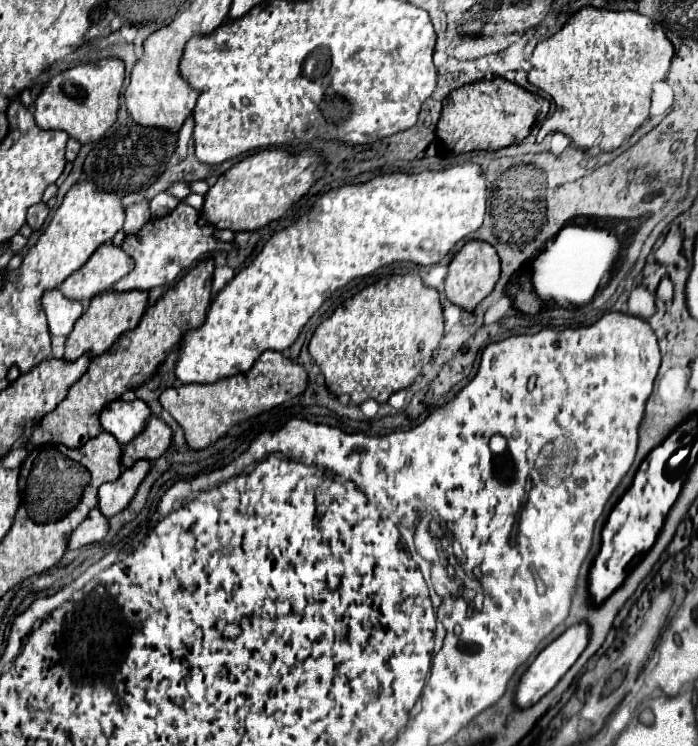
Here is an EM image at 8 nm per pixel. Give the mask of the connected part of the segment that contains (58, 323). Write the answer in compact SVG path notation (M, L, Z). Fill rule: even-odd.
M51 290L43 296L43 310L47 314L49 332L53 336L67 336L81 318L83 304L65 298L59 290Z

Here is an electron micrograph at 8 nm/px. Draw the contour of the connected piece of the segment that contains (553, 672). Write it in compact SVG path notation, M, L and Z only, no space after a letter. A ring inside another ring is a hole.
M577 622L571 628L567 628L557 640L553 640L547 648L543 648L539 652L539 656L535 658L535 662L521 676L521 682L519 682L519 688L515 694L515 704L519 708L529 708L537 700L541 700L549 690L553 690L553 686L559 682L559 678L563 678L563 674L567 674L567 670L575 664L579 654L583 654L583 650L587 648L589 636L591 636L591 626L587 622Z

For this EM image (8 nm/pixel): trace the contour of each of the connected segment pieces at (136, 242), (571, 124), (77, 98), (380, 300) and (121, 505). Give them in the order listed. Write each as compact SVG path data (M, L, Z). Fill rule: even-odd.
M179 202L179 206L171 214L163 218L153 218L151 222L147 222L147 226L139 230L139 234L125 236L121 248L135 260L135 268L125 278L121 278L113 290L117 292L151 290L157 286L173 284L175 278L201 256L213 252L233 252L239 248L235 242L217 240L215 228L211 224L199 224L199 220L201 220L199 210Z
M593 6L579 10L557 34L541 40L531 56L527 80L547 92L557 104L555 114L543 122L541 132L563 132L573 140L575 146L583 150L597 146L603 152L611 152L619 148L649 118L651 86L665 80L673 54L675 48L667 40L661 24L639 12L613 12Z
M109 58L97 64L75 66L57 74L35 100L35 122L43 130L63 130L79 144L97 142L117 120L119 94L125 80L125 64Z
M389 276L381 278L377 284L361 290L347 302L343 302L331 318L323 320L309 342L309 354L325 376L327 388L339 398L349 396L353 404L363 404L365 400L387 402L391 394L409 388L421 374L423 366L433 360L433 352L443 338L443 308L437 290L423 284L421 276Z
M139 460L131 468L127 468L115 482L103 484L99 488L99 510L107 518L123 512L133 500L139 484L145 480L149 470L151 470L151 462Z

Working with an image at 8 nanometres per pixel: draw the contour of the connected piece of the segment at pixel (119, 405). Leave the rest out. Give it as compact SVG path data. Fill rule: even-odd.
M119 398L101 412L101 426L125 446L135 434L139 434L139 430L143 430L147 418L151 418L151 410L143 400Z

